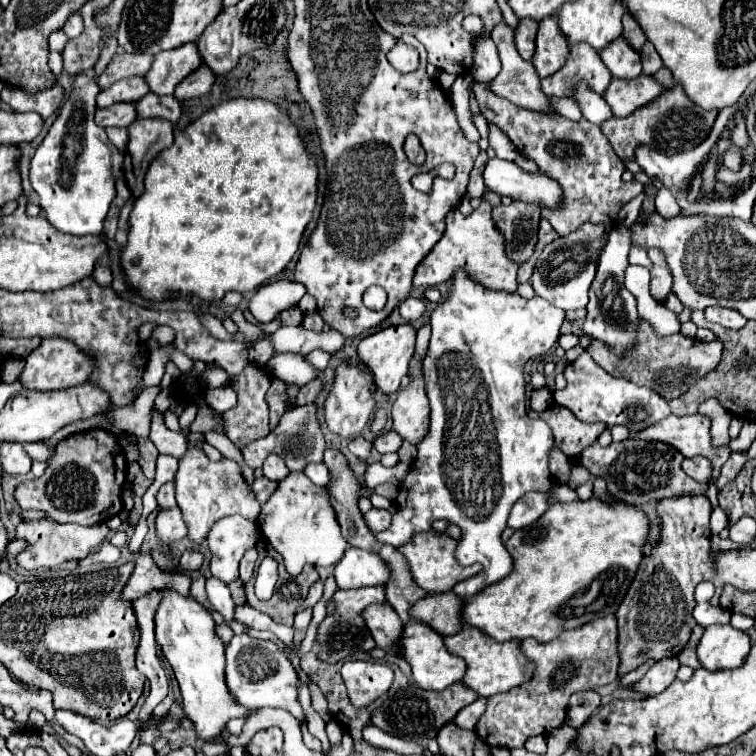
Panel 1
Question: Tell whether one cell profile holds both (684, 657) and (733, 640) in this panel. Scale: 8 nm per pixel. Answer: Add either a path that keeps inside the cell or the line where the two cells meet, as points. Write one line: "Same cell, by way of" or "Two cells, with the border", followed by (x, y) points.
Two cells, with the border (702, 668), (696, 650), (697, 645), (701, 640), (702, 634), (704, 633), (704, 628)

